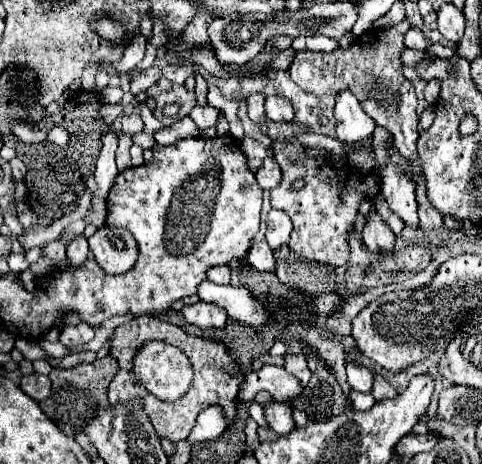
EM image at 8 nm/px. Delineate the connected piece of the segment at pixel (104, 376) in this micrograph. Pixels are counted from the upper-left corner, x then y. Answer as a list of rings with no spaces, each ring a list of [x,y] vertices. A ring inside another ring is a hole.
[[[105,355],[103,359],[95,359],[93,363],[81,363],[73,369],[53,369],[49,373],[49,379],[53,383],[51,397],[39,403],[39,407],[67,437],[75,437],[95,419],[99,409],[109,409],[107,387],[115,373],[117,361],[109,355]]]

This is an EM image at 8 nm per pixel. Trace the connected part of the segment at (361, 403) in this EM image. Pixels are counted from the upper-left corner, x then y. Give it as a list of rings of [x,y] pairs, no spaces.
[[[349,389],[347,399],[353,405],[353,409],[357,409],[357,411],[367,411],[367,409],[371,409],[375,405],[375,399],[373,399],[371,393],[359,393],[355,389]]]

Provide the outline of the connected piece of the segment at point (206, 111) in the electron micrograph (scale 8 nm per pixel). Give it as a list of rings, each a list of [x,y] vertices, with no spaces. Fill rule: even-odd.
[[[193,107],[193,111],[189,113],[189,117],[195,121],[195,125],[199,129],[207,129],[207,127],[215,127],[217,117],[219,117],[219,109],[215,107]]]

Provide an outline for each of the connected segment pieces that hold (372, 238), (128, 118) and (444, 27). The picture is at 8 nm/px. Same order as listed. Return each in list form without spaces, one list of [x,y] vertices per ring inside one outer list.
[[[371,213],[371,217],[365,223],[363,229],[363,243],[371,253],[385,253],[389,249],[393,249],[395,245],[395,235],[391,233],[391,229],[381,221],[381,217],[377,213]]]
[[[127,113],[121,117],[121,127],[123,127],[123,133],[135,135],[135,133],[141,133],[145,125],[137,113]]]
[[[443,3],[437,11],[437,25],[445,39],[459,43],[465,31],[465,15],[453,3]]]

